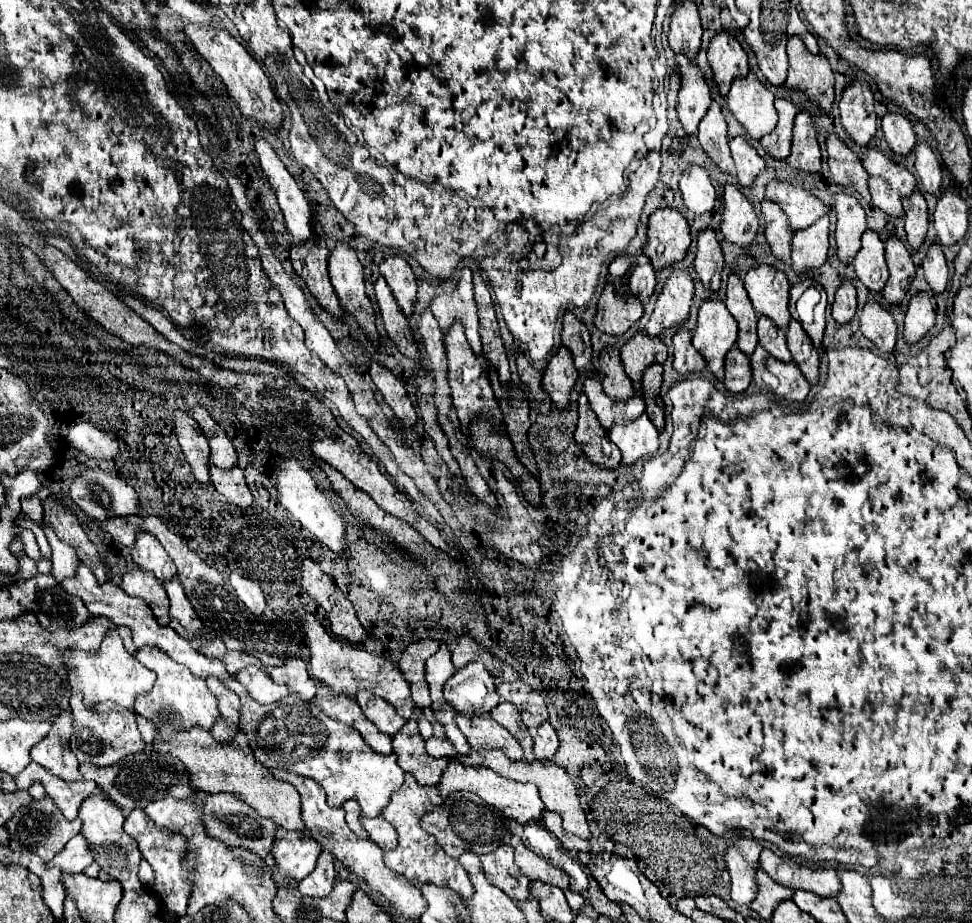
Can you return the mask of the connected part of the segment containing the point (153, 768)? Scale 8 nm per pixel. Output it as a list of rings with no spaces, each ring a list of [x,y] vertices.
[[[150,747],[140,751],[138,755],[130,755],[122,759],[120,763],[112,767],[94,767],[92,763],[80,765],[80,773],[84,779],[94,781],[102,791],[108,793],[108,797],[122,809],[122,811],[132,811],[134,807],[146,807],[148,803],[162,799],[162,797],[176,797],[184,799],[192,793],[190,779],[186,767],[178,759],[170,759],[170,755],[162,755],[152,751]]]

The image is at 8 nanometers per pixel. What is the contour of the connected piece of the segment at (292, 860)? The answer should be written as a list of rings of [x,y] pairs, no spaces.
[[[278,827],[272,855],[280,867],[280,873],[274,873],[274,881],[280,883],[284,877],[292,877],[296,881],[304,879],[314,871],[320,853],[322,845],[310,835],[304,835],[302,831],[284,831],[284,827]]]

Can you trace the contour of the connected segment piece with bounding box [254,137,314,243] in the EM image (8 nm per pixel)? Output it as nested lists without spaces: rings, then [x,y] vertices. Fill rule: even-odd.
[[[254,137],[254,149],[258,153],[262,171],[278,197],[288,233],[294,237],[294,243],[306,241],[308,237],[314,235],[314,229],[310,223],[312,207],[304,197],[304,191],[298,187],[296,179],[288,173],[288,169],[284,167],[284,163],[280,161],[280,157],[274,153],[274,149],[266,139]]]

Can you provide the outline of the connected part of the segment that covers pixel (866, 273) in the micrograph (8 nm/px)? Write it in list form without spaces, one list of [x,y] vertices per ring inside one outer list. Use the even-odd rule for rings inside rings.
[[[866,231],[862,235],[862,247],[854,257],[854,269],[860,281],[870,291],[880,291],[888,279],[888,269],[884,261],[884,243],[880,241],[878,233]]]

